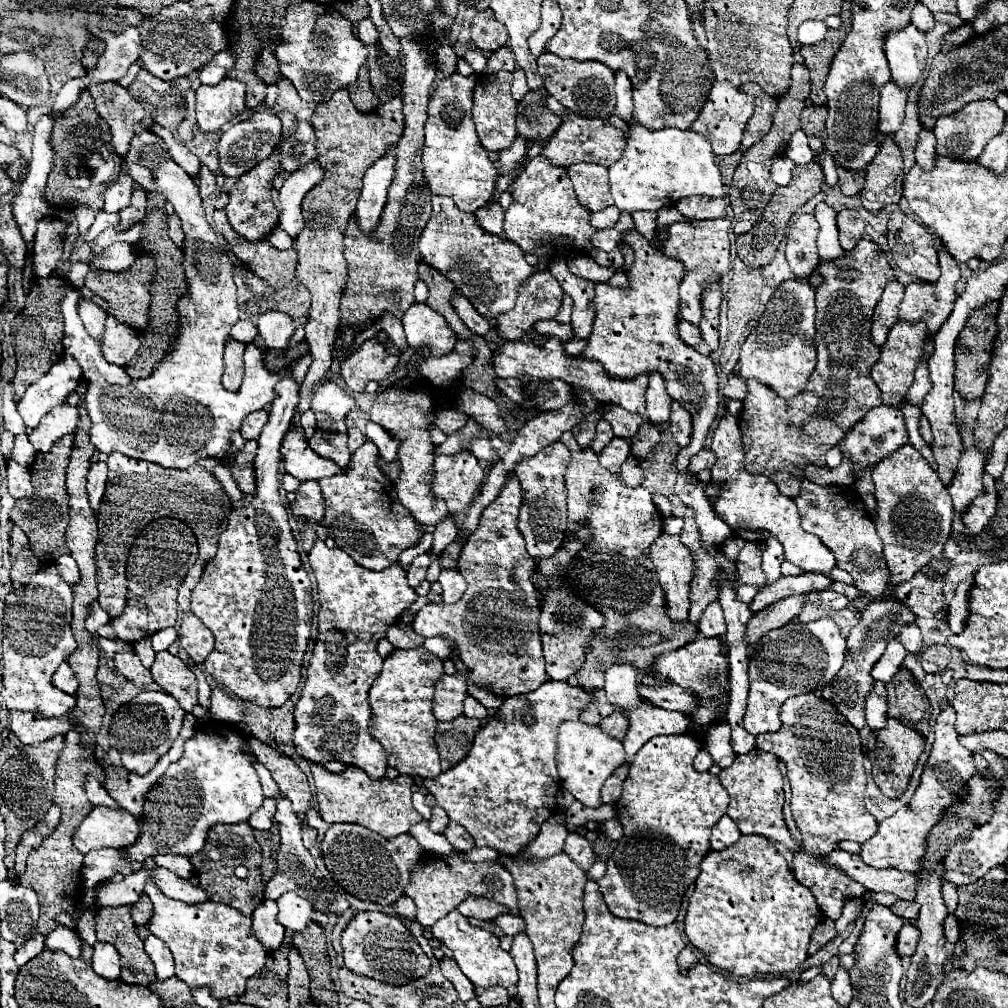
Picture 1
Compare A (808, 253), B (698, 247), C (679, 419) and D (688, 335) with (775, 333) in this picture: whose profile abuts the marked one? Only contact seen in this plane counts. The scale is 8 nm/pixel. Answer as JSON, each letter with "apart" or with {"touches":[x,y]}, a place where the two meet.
{"A":{"touches":[800,277]},"B":"apart","C":"apart","D":"apart"}

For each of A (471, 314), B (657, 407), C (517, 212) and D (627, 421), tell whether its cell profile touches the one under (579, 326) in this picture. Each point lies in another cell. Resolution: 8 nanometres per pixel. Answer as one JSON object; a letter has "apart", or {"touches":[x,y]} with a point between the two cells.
{"A":"apart","B":"apart","C":{"touches":[558,256]},"D":"apart"}

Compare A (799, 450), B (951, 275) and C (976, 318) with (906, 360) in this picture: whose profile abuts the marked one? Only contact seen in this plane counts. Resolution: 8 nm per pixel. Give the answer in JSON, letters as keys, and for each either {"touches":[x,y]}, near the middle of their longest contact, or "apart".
{"A":{"touches":[874,380]},"B":{"touches":[915,321]},"C":"apart"}

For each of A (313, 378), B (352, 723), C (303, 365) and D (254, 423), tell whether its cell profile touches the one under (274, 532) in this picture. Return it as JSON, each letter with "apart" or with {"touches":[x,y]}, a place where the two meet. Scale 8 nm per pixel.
{"A":{"touches":[299,398]},"B":{"touches":[311,586]},"C":{"touches":[294,376]},"D":{"touches":[264,424]}}

